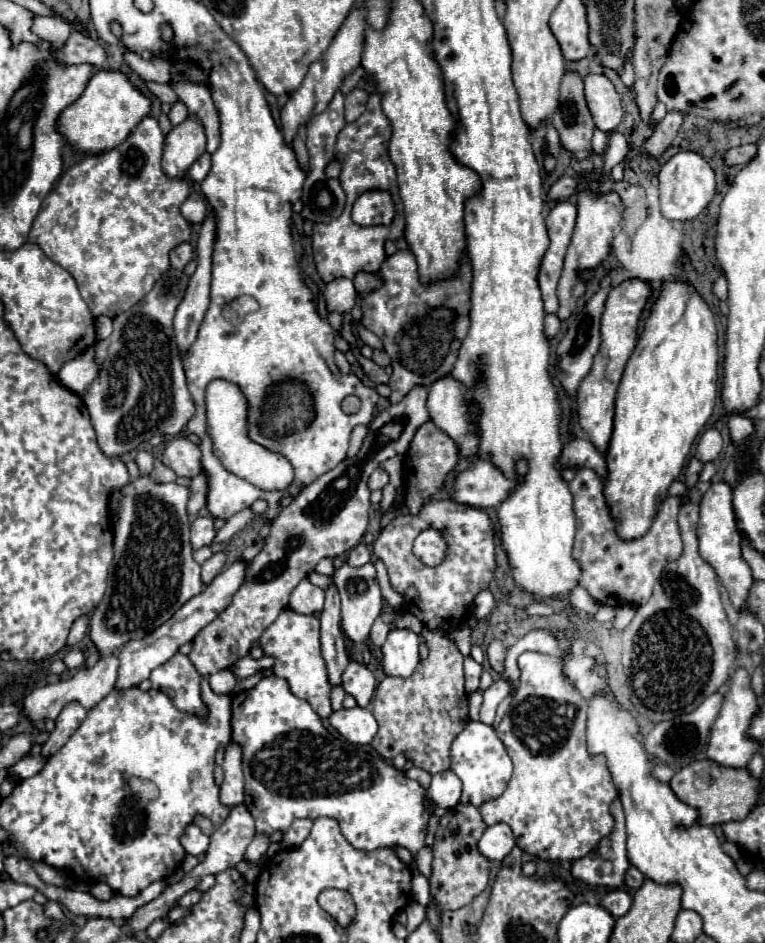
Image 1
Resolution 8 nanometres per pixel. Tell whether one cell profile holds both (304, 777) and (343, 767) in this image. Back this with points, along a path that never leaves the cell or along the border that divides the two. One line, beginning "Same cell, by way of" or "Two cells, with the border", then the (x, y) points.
Same cell, by way of (324, 775)

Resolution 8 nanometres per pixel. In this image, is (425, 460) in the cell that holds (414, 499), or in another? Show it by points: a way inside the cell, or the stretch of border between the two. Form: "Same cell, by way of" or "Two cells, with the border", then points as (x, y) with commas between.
Same cell, by way of (421, 480)

